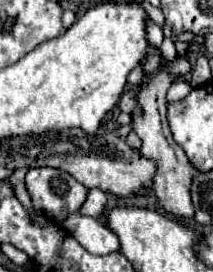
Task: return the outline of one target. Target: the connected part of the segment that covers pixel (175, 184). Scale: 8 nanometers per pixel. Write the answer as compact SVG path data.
M149 47L145 59L141 61L141 67L143 67L143 81L137 89L137 105L131 113L131 117L133 117L131 129L143 141L143 145L139 149L141 155L145 155L147 159L153 159L155 165L157 165L157 175L153 179L153 189L155 189L155 195L157 195L159 203L163 205L165 211L173 213L175 217L189 219L189 217L193 217L193 203L191 203L191 195L189 195L189 185L191 185L191 179L193 179L193 167L191 167L185 153L181 151L181 147L175 143L175 139L171 135L171 129L169 129L169 123L167 123L165 95L167 95L167 89L171 87L171 83L175 83L177 77L191 73L193 65L191 65L187 55L179 55L169 65L165 65L161 49Z

